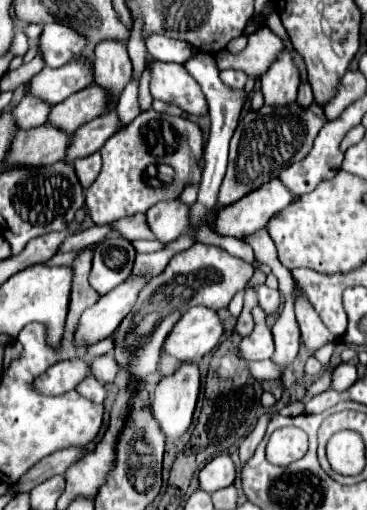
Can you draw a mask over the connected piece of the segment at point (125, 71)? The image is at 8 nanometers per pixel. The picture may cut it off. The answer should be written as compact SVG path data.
M104 39L96 45L94 75L100 87L116 87L116 95L120 95L132 77L132 63L128 57L126 41Z

